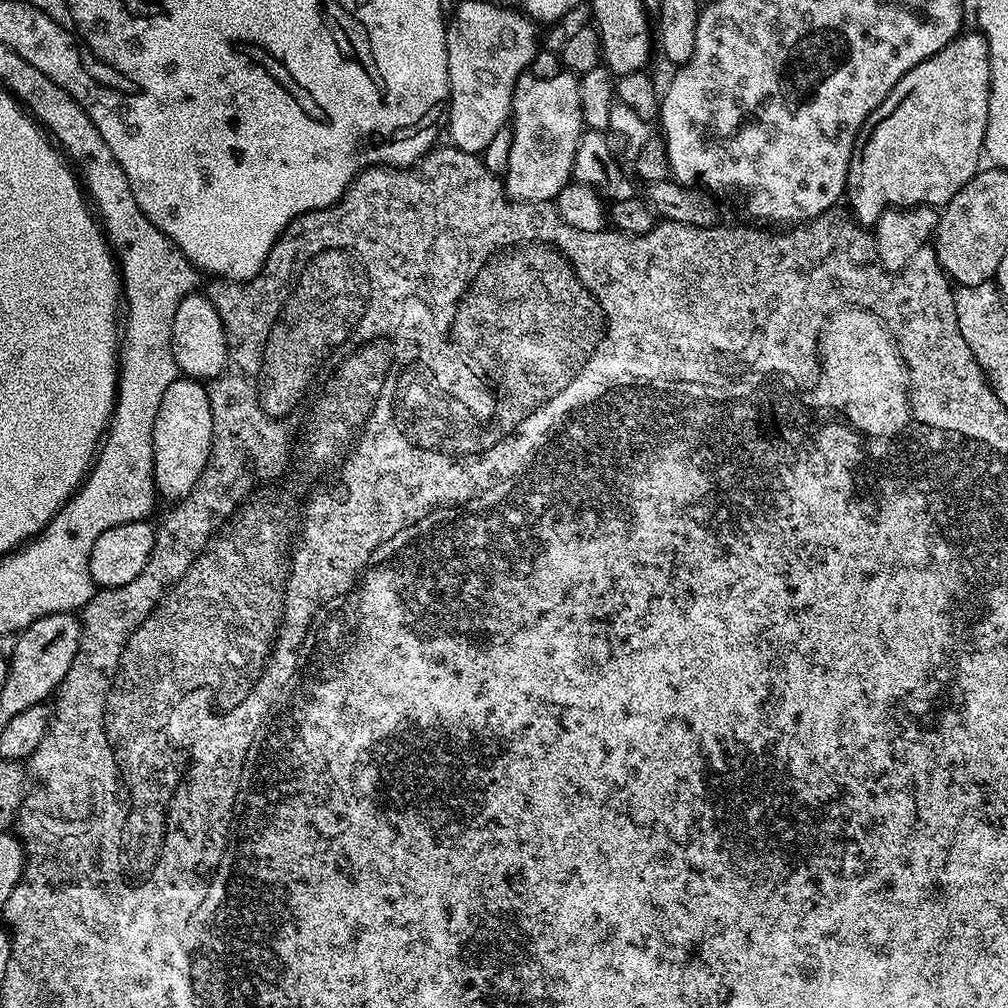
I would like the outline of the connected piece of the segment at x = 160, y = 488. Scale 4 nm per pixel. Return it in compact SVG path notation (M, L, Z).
M178 376L162 394L162 403L158 406L154 420L154 434L151 435L153 476L157 493L164 499L177 502L188 496L196 487L201 474L208 465L212 453L213 412L211 410L209 389L199 380L187 376Z

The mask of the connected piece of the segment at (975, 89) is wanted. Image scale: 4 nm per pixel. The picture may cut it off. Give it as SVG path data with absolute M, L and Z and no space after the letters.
M965 31L948 43L945 48L938 50L938 54L934 54L922 61L918 66L914 66L914 70L907 72L897 82L894 90L890 90L890 94L886 94L884 101L868 115L868 121L860 127L860 135L856 138L856 145L850 158L848 183L846 185L846 204L848 200L848 208L852 211L850 216L855 223L861 226L874 226L882 213L888 211L889 208L919 208L921 206L946 205L950 202L950 198L954 198L954 194L958 194L958 190L962 190L962 186L966 182L970 182L970 178L976 176L978 169L981 167L980 160L982 161L982 153L984 151L984 135L987 130L987 102L990 98L991 64L988 57L987 38L979 31L973 31Z

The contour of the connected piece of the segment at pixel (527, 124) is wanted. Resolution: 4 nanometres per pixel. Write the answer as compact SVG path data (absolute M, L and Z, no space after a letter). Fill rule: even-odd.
M559 71L553 76L520 76L512 91L512 145L508 170L502 176L511 199L552 202L572 180L574 154L578 150L580 135L586 129L582 118L580 81L574 72Z

